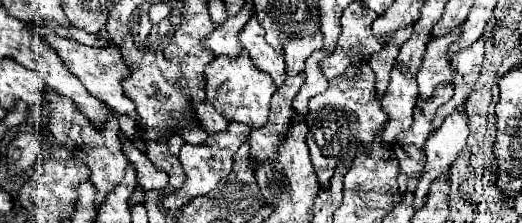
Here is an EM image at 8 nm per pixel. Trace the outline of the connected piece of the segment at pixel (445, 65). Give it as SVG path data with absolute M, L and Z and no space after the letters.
M462 25L456 31L450 31L448 35L442 35L440 39L430 39L426 47L424 61L416 73L418 87L420 87L420 97L418 99L428 99L436 85L448 83L454 79L454 67L448 59L448 45L454 43L460 35Z

